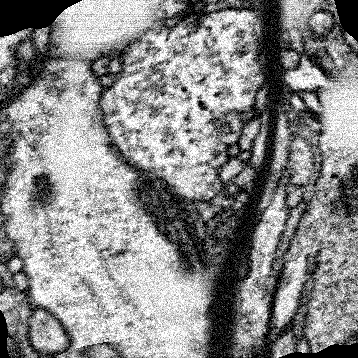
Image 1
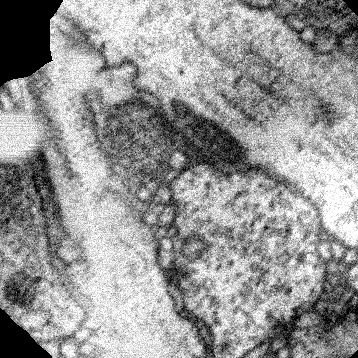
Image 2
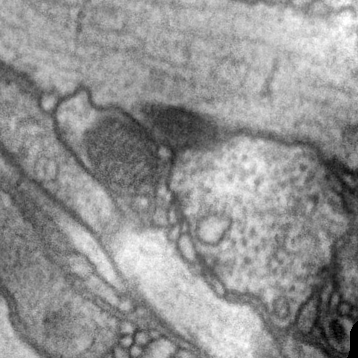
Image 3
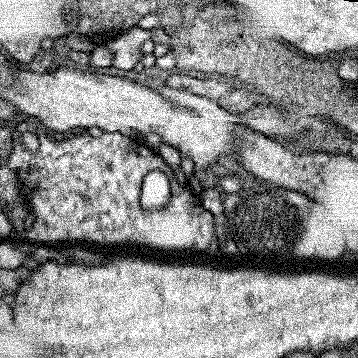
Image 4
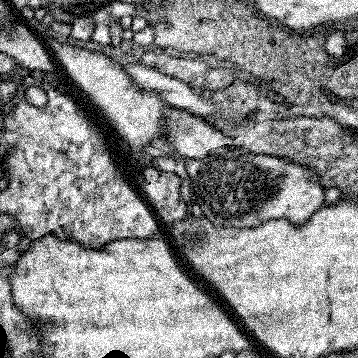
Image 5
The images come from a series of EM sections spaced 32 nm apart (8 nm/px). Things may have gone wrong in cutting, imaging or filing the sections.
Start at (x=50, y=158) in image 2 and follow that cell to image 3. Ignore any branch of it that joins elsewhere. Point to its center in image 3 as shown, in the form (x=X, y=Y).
(x=88, y=242)

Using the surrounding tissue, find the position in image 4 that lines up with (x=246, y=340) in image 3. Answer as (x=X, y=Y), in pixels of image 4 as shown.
(x=50, y=99)

